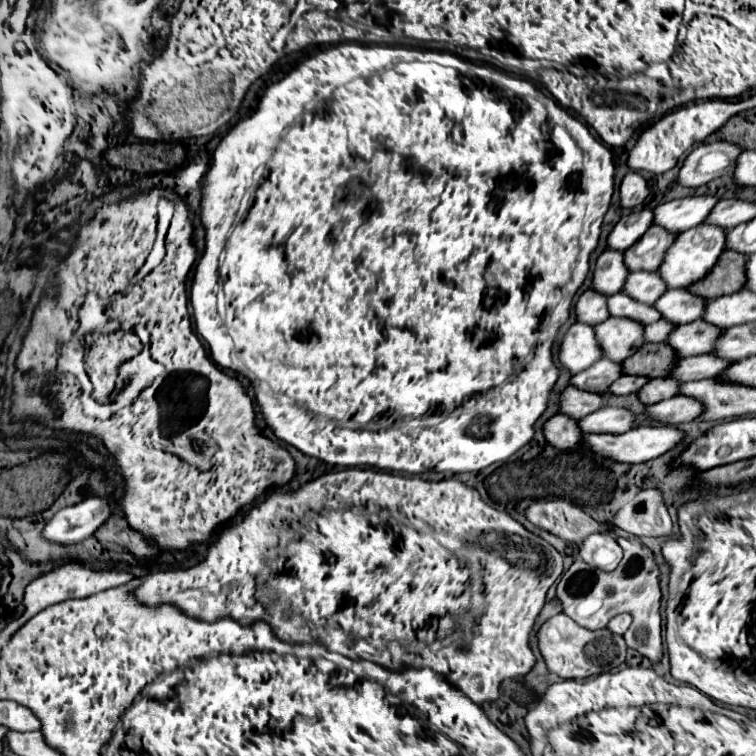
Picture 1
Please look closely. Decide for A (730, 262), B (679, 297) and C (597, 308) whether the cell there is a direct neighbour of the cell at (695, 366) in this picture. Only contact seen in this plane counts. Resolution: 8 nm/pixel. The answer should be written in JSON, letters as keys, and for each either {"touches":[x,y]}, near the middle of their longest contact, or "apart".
{"A":"apart","B":"apart","C":"apart"}

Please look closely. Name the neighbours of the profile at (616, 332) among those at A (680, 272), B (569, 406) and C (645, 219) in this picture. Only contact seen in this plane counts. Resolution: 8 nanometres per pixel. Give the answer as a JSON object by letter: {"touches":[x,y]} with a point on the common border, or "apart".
{"A":"apart","B":"apart","C":"apart"}

